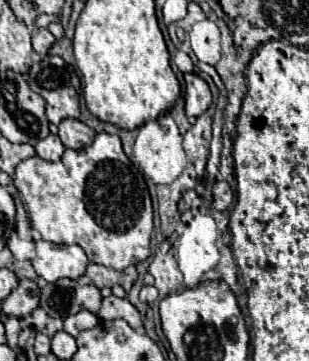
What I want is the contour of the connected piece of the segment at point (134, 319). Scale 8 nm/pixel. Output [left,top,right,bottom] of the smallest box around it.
[99,296,143,330]

